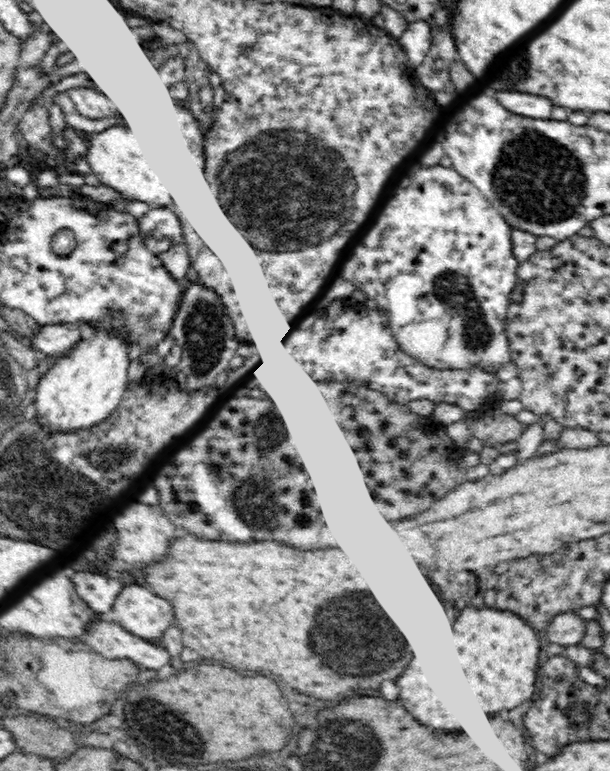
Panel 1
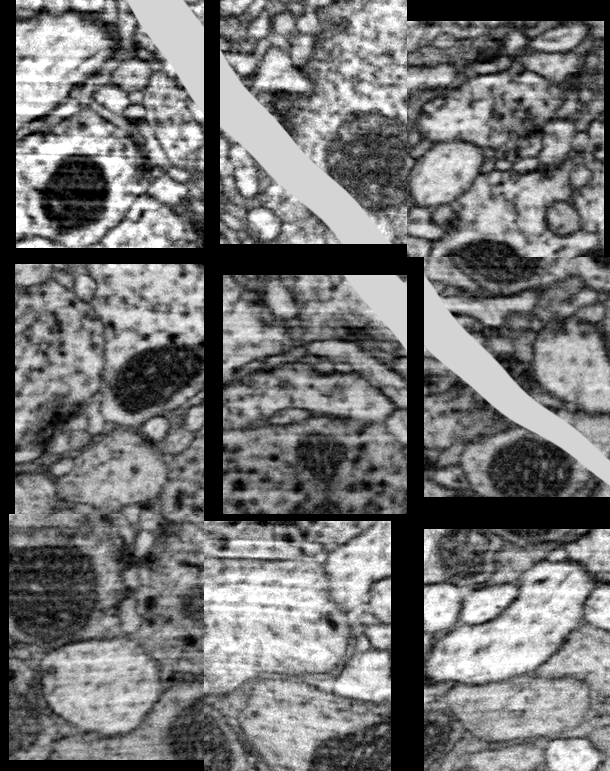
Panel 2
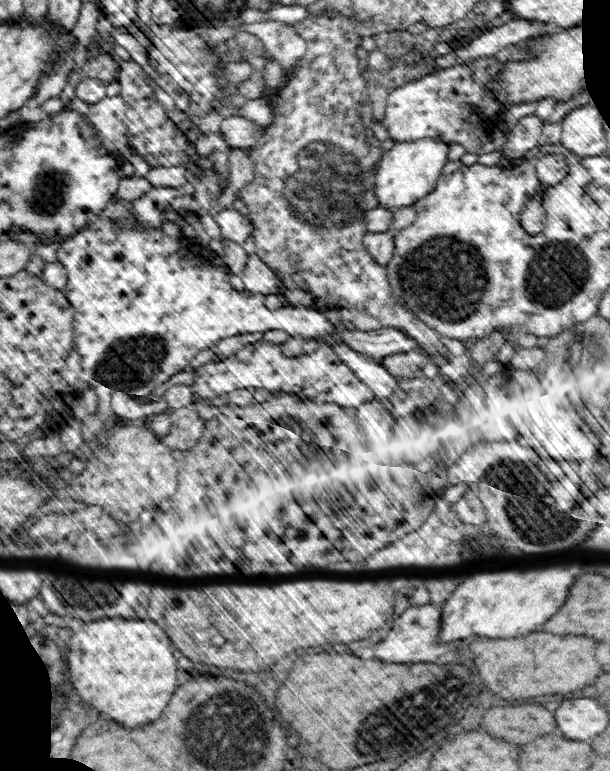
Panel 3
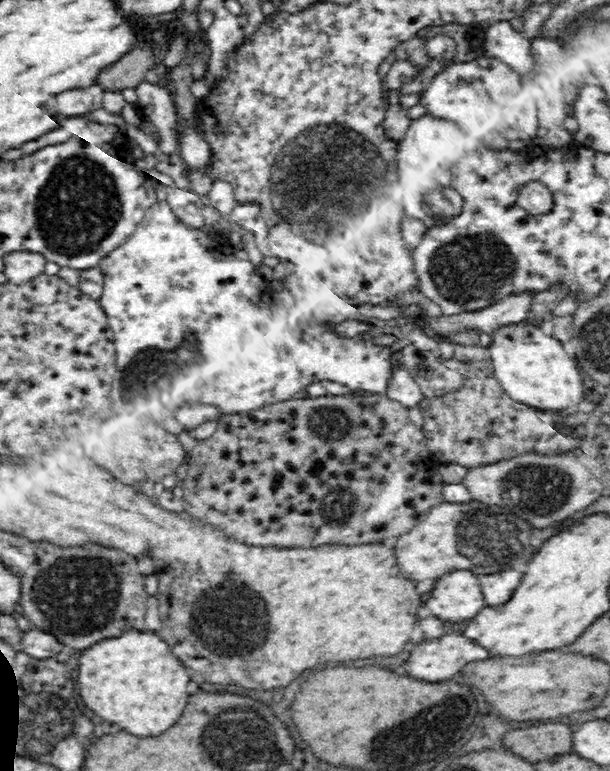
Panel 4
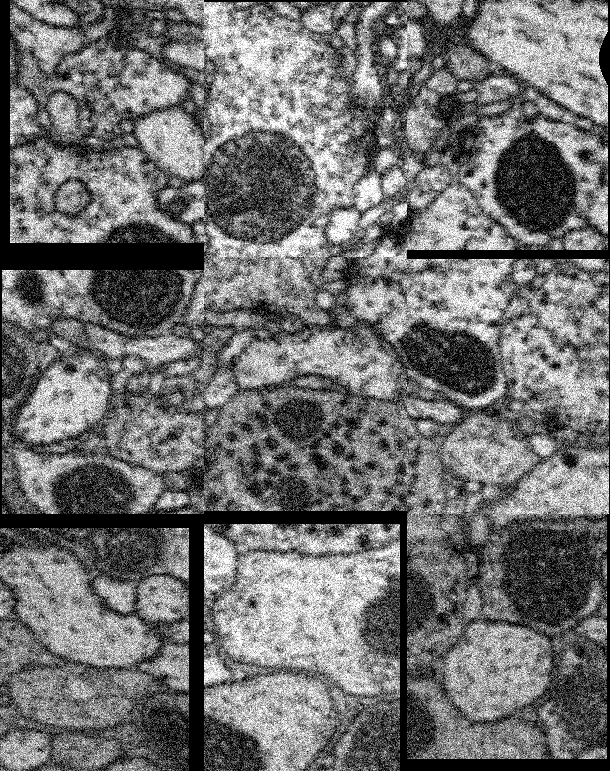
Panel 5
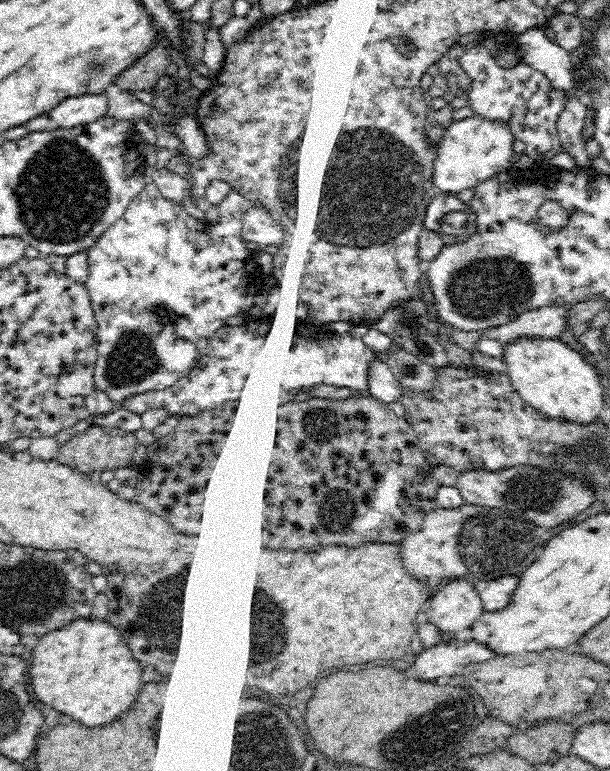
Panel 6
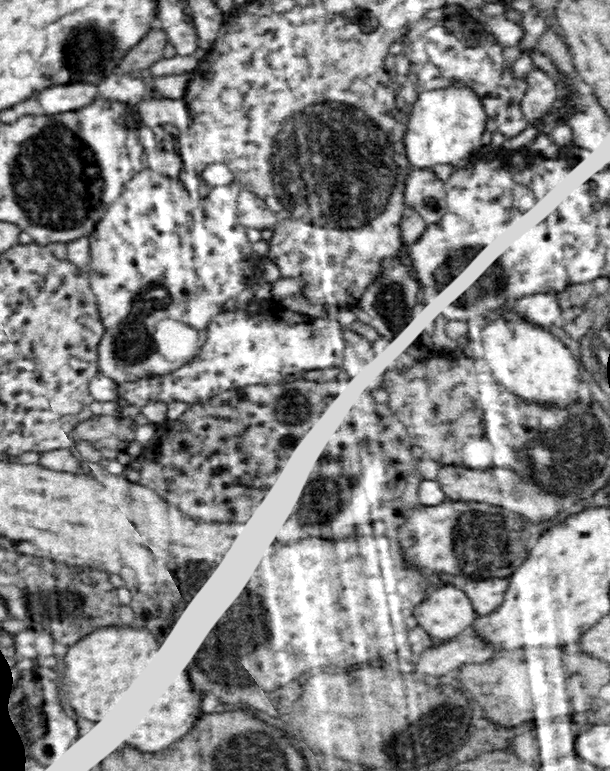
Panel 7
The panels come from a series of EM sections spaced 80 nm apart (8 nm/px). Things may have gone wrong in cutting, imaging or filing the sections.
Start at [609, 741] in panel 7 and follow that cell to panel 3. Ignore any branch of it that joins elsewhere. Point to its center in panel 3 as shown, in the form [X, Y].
[584, 720]

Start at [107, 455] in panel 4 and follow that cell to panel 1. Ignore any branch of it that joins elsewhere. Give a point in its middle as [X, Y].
[493, 430]

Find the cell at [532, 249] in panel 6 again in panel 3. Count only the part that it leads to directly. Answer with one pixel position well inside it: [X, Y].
[466, 266]

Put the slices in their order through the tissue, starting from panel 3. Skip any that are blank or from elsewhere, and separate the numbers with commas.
3, 2, 5, 4, 6, 7, 1

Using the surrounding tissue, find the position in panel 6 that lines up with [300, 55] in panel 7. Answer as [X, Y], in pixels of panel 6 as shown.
[306, 77]

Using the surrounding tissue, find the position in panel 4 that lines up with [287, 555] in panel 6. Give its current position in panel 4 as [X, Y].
[281, 552]

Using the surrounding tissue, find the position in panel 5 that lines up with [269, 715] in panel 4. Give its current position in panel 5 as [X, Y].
[354, 722]

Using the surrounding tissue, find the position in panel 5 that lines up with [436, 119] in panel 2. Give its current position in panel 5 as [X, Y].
[185, 92]

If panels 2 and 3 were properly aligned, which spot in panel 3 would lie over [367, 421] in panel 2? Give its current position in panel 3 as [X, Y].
[336, 404]

